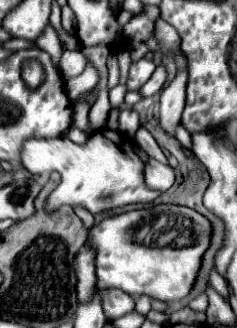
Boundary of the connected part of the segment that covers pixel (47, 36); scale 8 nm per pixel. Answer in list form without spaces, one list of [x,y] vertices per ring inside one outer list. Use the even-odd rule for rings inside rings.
[[[48,23],[48,27],[44,27],[44,31],[40,33],[40,37],[36,37],[34,43],[36,43],[40,49],[48,51],[48,53],[54,57],[56,65],[58,65],[58,59],[60,59],[60,41],[58,41],[58,35],[56,35],[52,23]]]

